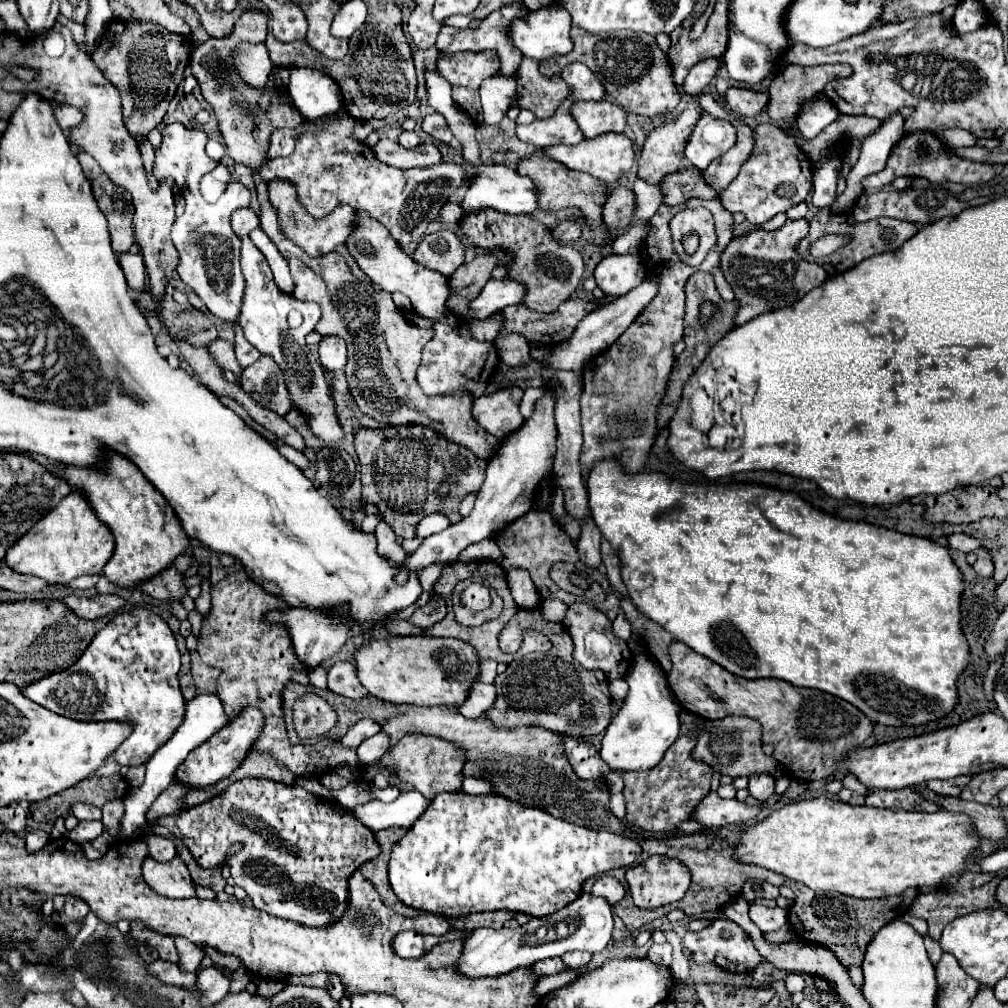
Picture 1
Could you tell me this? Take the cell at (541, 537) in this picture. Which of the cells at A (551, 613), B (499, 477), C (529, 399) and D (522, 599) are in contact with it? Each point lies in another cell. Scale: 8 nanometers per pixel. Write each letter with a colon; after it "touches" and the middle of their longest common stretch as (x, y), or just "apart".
A: touches (547, 597)
B: touches (512, 522)
C: apart
D: touches (530, 577)

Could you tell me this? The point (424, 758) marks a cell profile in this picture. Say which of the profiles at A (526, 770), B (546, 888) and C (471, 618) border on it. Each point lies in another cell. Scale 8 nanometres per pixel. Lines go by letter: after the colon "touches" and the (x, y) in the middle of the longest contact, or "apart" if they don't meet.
A: touches (442, 739)
B: touches (445, 791)
C: apart

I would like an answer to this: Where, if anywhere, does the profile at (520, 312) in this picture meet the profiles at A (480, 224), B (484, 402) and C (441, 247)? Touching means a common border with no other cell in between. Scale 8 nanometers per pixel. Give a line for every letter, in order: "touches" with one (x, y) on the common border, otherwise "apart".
A: touches (545, 312)
B: apart
C: apart

